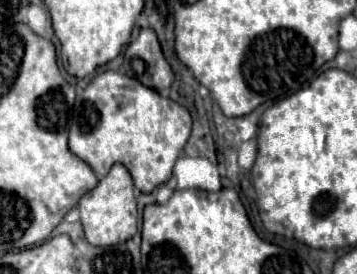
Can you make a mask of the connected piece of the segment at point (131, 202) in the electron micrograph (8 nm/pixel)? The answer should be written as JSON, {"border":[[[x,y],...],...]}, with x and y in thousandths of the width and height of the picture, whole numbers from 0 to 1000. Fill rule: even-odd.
{"border":[[[322,599],[305,635],[277,657],[277,672],[221,730],[227,818],[238,839],[238,869],[261,898],[317,898],[361,876],[384,847],[384,737],[373,708],[373,657],[350,606]]]}

